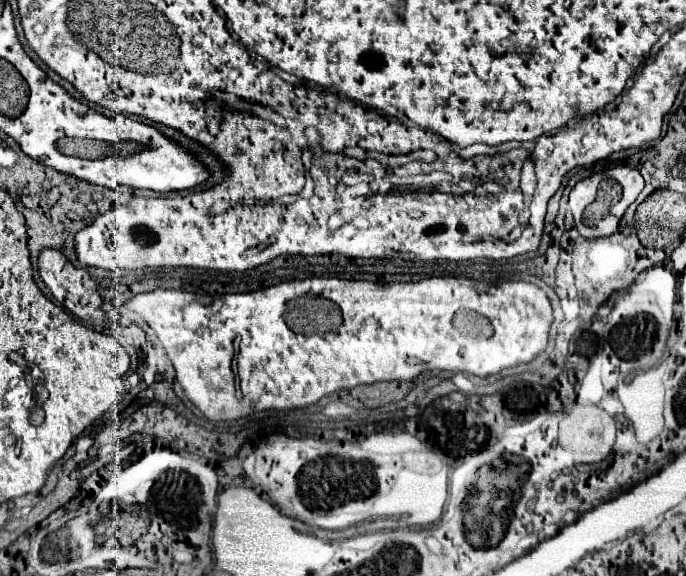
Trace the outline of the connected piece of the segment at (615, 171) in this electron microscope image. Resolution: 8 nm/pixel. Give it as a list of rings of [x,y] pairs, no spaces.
[[[613,167],[613,169],[607,169],[603,173],[595,173],[583,181],[579,181],[569,195],[569,207],[575,217],[575,225],[577,225],[579,233],[585,239],[607,237],[607,235],[615,233],[627,207],[643,191],[643,185],[645,183],[643,183],[641,173],[633,167]]]

